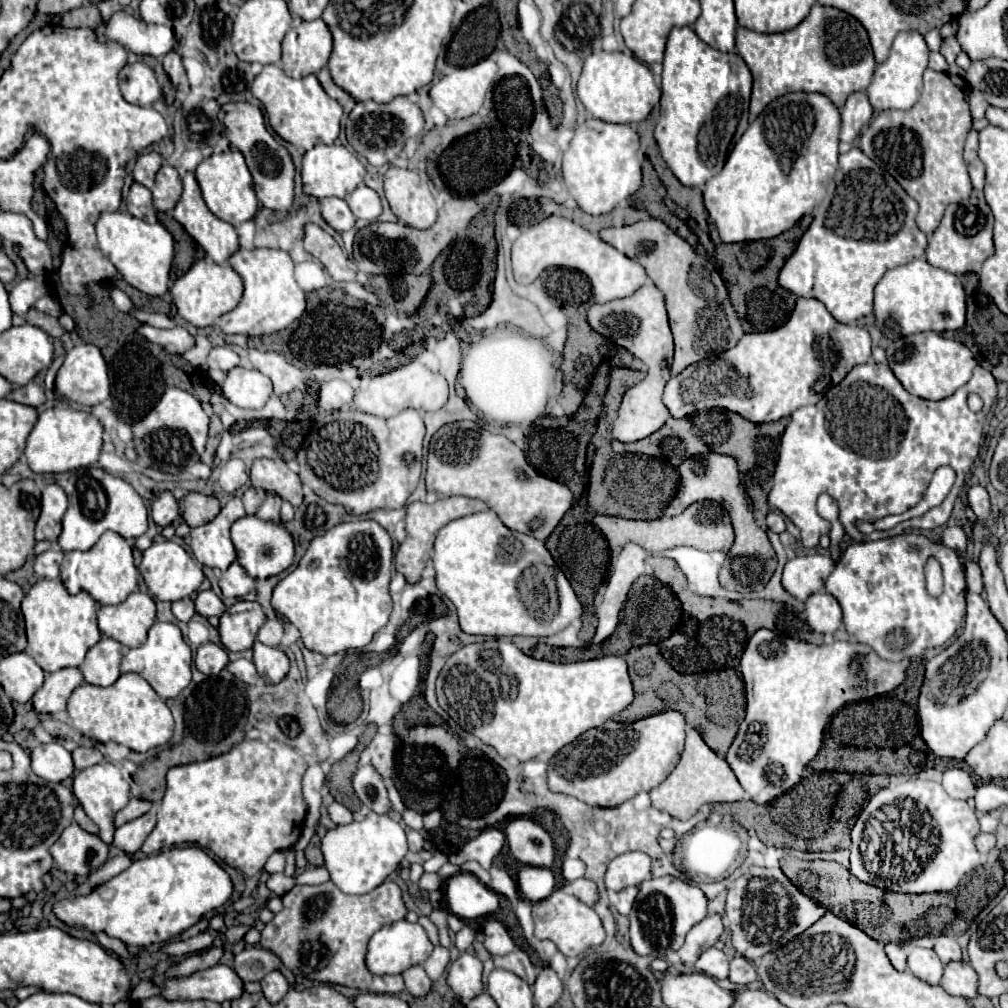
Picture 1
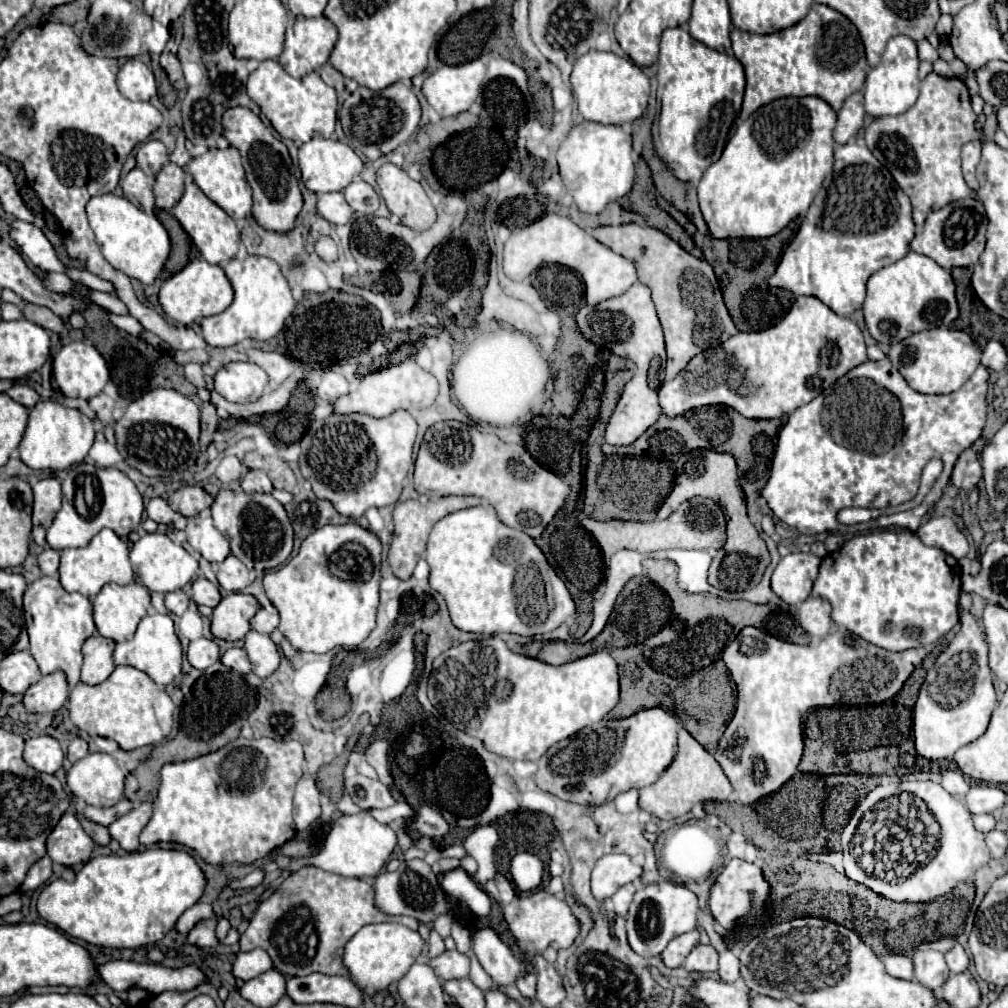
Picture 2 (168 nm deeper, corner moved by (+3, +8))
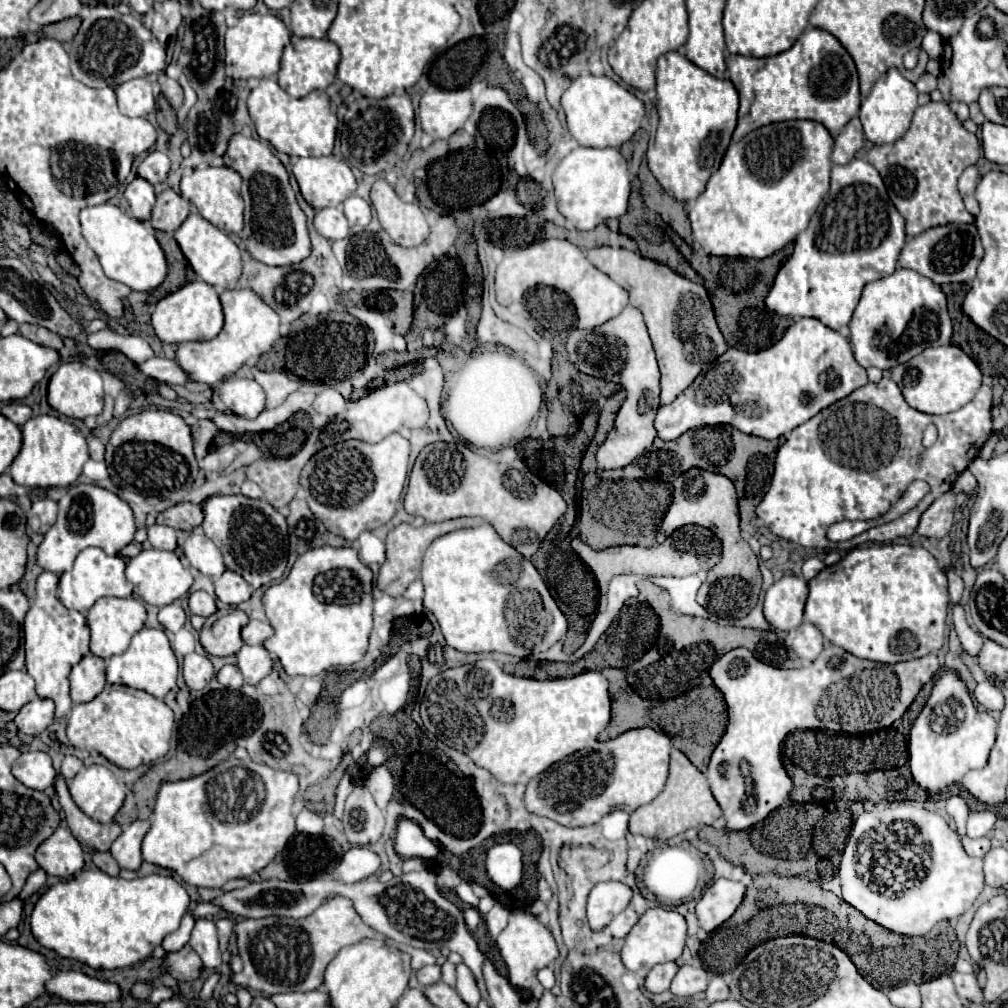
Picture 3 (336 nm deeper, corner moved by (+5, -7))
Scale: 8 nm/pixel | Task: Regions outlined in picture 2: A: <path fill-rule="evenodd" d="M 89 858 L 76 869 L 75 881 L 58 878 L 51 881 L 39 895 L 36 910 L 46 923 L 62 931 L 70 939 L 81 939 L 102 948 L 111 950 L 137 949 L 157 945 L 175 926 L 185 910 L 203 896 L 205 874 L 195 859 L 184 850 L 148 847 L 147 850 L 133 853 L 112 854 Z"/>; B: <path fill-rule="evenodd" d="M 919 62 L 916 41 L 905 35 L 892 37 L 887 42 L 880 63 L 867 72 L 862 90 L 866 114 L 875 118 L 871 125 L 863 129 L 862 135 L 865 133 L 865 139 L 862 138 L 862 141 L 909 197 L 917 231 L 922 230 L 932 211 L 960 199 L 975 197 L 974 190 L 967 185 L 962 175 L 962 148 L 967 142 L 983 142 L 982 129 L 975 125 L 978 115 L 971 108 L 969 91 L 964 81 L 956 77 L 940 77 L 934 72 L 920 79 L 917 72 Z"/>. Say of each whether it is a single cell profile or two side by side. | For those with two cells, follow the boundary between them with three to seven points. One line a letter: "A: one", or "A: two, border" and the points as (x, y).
A: one
B: two, border (921, 79), (916, 100), (904, 112), (875, 118)

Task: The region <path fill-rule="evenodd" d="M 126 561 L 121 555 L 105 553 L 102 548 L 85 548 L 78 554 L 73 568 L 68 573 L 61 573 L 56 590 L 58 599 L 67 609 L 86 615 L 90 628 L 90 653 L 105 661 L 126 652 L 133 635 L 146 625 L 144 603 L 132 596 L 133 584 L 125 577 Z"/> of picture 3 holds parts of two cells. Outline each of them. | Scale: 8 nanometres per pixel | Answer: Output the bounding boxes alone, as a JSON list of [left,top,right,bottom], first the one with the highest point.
[[57,547,133,615],[86,595,147,661]]

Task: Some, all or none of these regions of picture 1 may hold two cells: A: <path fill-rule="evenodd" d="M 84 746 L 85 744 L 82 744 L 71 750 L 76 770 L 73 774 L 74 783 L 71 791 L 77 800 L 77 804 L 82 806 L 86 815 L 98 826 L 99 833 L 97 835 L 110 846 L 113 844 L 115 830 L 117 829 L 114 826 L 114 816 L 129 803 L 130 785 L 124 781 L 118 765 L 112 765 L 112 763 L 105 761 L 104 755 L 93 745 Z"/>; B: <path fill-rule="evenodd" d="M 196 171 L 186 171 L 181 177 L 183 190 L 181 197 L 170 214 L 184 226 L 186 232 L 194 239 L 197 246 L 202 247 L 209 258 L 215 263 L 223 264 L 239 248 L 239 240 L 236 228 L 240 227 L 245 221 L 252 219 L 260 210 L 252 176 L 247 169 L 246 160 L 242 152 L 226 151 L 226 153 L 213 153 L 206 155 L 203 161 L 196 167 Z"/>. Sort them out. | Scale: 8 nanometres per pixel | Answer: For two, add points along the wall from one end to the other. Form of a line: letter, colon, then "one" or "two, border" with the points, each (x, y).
A: two, border (104, 761), (91, 764), (86, 768), (76, 771)
B: two, border (195, 172), (194, 176), (205, 204), (219, 218), (229, 222), (235, 228)

